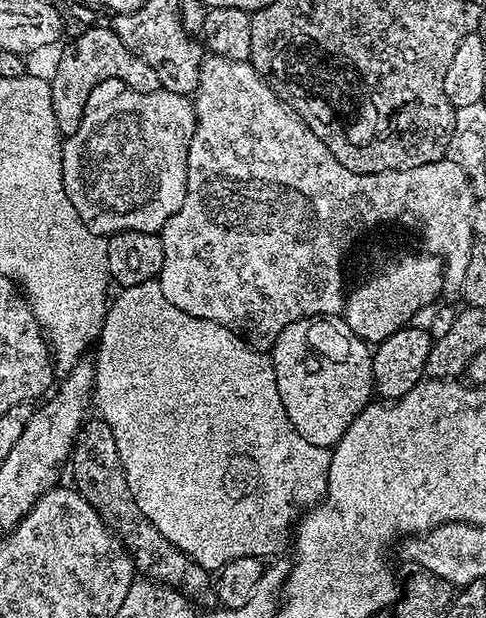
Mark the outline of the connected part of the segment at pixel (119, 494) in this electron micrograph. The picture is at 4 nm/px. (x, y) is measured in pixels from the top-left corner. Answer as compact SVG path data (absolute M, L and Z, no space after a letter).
M100 419L86 420L77 433L77 442L67 462L67 473L73 476L72 488L87 503L91 503L99 519L116 537L118 543L125 548L133 568L142 578L156 581L167 588L177 589L190 602L205 601L215 593L214 586L207 578L207 570L195 563L185 553L181 553L155 526L139 511L139 503L135 503L135 495L131 495L131 487L127 487L127 479L123 471L123 463L119 459L119 451L115 447L114 436L105 421Z

